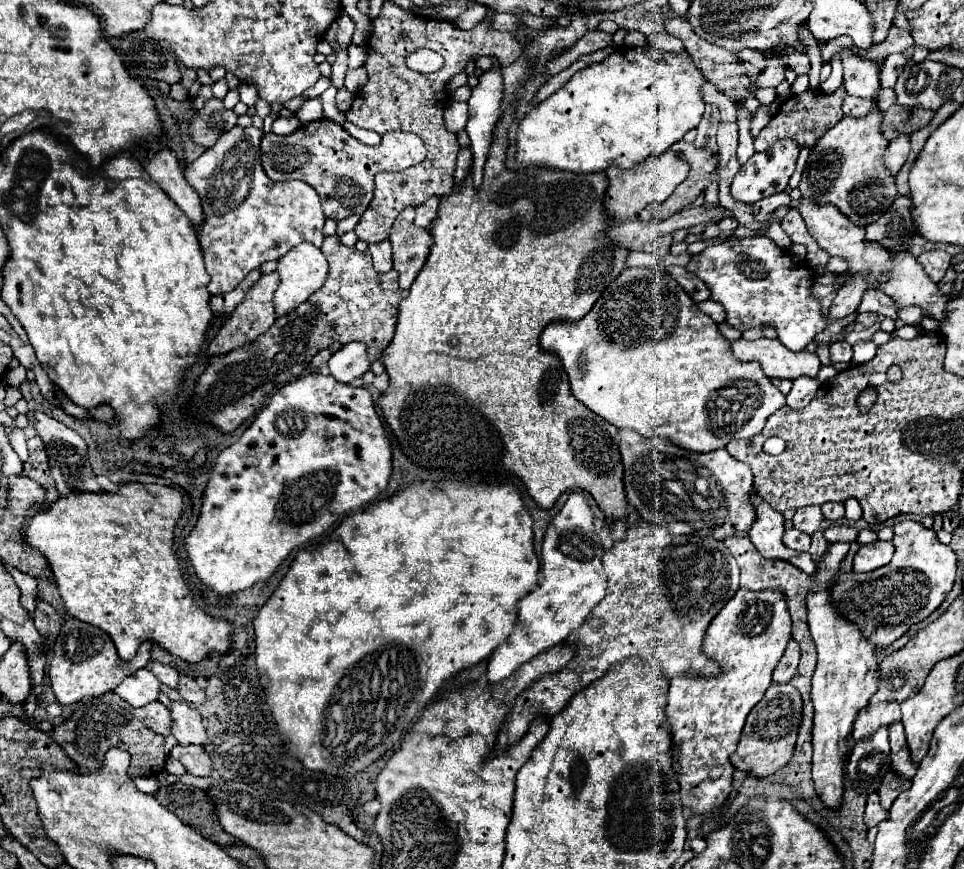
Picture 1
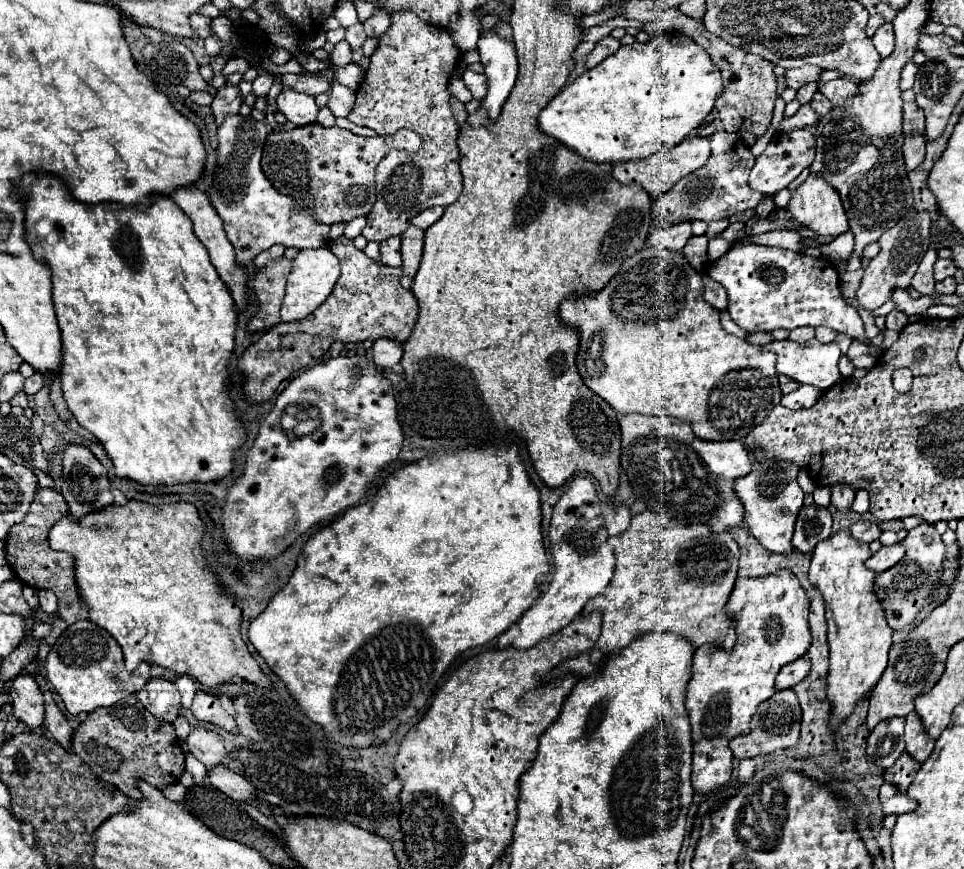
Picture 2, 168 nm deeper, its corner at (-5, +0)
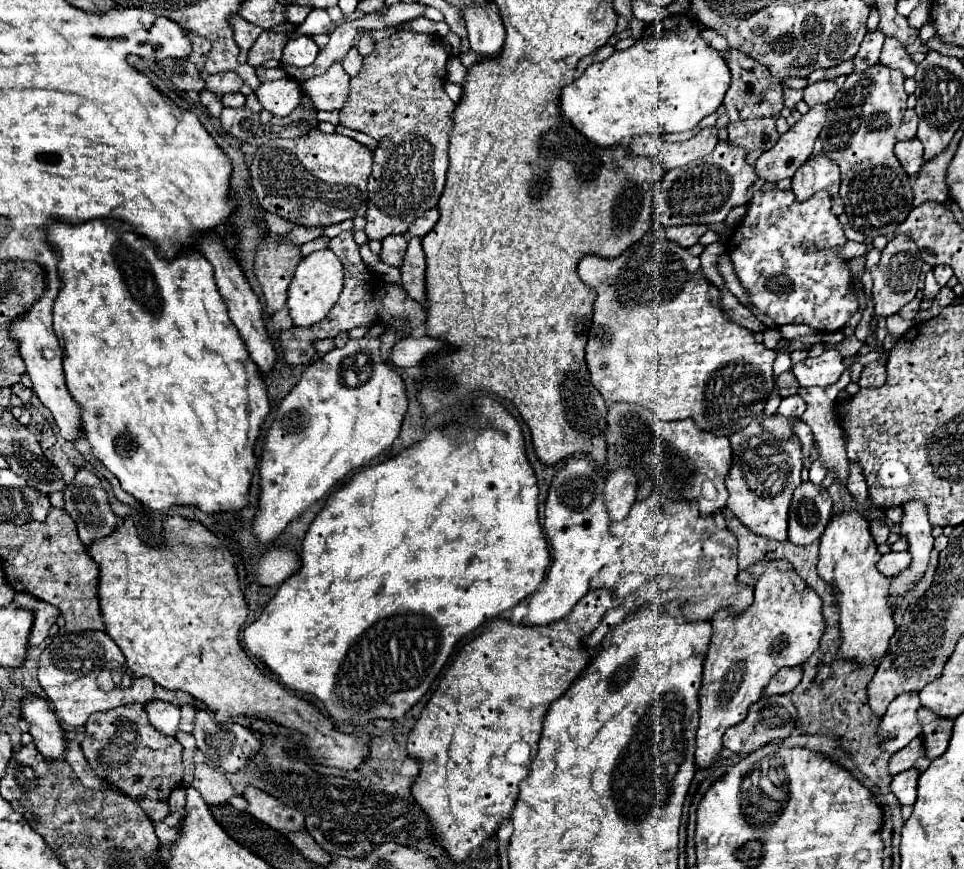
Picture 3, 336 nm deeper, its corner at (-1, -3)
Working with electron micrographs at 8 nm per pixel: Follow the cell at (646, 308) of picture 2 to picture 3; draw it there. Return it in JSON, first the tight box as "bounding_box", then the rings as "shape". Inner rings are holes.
{"bounding_box":[578,231,774,437],"shape":[[[648,231],[644,239],[616,259],[586,255],[578,263],[584,285],[596,291],[592,329],[586,345],[586,365],[592,385],[606,403],[634,403],[652,411],[660,421],[692,419],[702,431],[730,437],[760,415],[774,389],[774,349],[756,343],[752,331],[734,325],[720,309],[718,287],[700,275],[700,259],[668,241],[662,231]]]}

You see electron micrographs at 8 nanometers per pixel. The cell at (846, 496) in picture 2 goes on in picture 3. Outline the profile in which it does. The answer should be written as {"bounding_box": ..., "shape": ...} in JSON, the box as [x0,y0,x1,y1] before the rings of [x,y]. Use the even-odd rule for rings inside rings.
{"bounding_box":[798,371,850,487],"shape":[[[844,371],[844,375],[840,377],[840,381],[834,387],[810,387],[810,389],[800,389],[798,395],[808,403],[808,409],[802,415],[802,421],[806,421],[814,433],[816,439],[816,447],[818,447],[818,461],[826,465],[826,469],[830,473],[836,475],[836,483],[840,483],[842,487],[846,487],[848,483],[848,475],[850,475],[850,463],[846,457],[846,449],[844,449],[844,439],[842,439],[842,429],[834,417],[834,401],[838,397],[838,393],[850,383],[850,375],[848,371]]]}

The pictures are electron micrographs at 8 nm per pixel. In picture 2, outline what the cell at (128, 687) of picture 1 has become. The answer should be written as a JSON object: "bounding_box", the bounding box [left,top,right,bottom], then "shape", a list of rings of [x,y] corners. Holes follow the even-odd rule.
{"bounding_box":[134,680,180,722],"shape":[[[150,680],[140,692],[134,694],[142,706],[164,722],[174,722],[180,714],[180,692],[168,680]]]}

